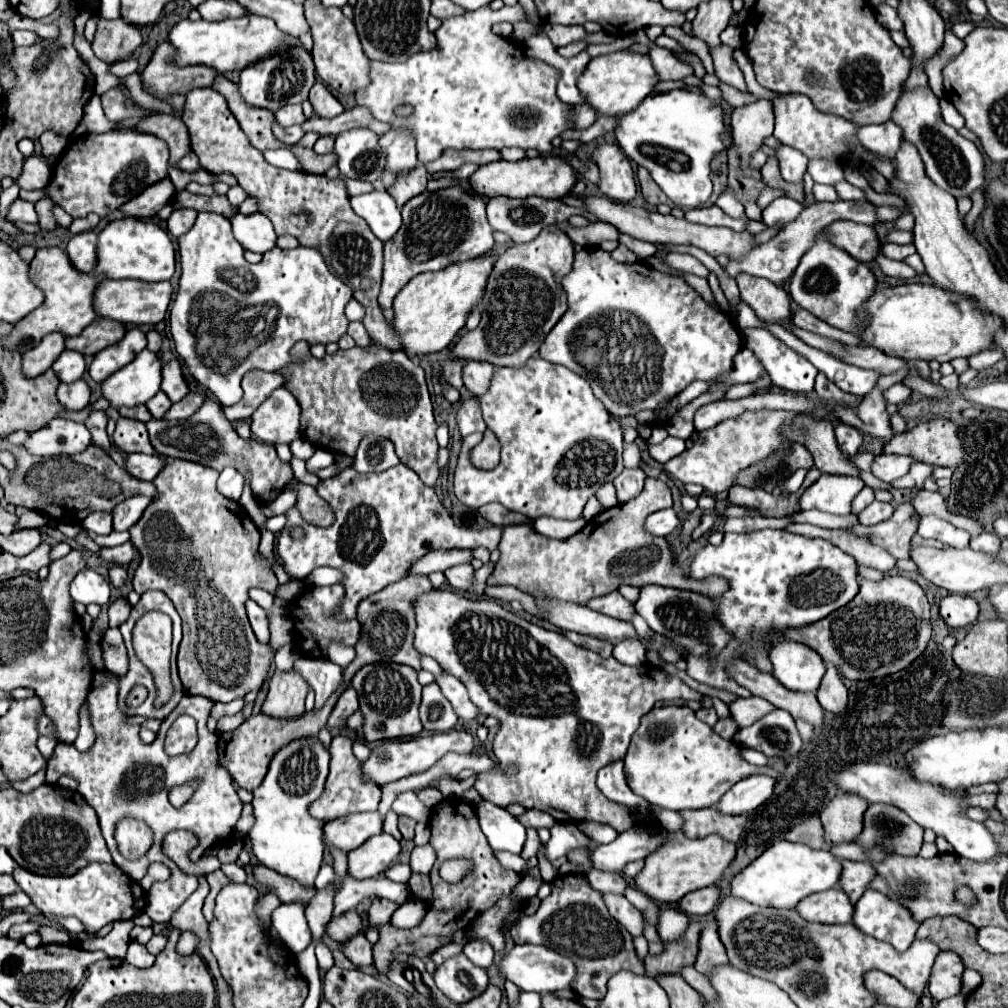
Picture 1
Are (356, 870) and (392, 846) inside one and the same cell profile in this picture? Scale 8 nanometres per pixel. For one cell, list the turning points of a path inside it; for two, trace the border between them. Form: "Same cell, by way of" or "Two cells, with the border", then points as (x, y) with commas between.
Same cell, by way of (356, 868)

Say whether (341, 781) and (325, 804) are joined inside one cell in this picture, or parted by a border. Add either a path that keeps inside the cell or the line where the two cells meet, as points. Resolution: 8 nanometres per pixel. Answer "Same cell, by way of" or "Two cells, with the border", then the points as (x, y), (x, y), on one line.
Same cell, by way of (333, 793)

